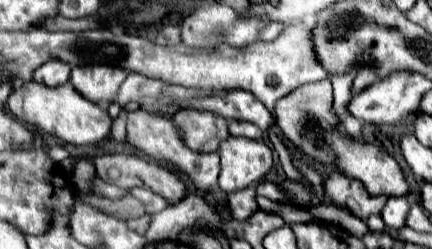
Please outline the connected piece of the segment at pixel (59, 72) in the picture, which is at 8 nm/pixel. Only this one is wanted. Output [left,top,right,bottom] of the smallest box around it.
[35,62,71,86]

